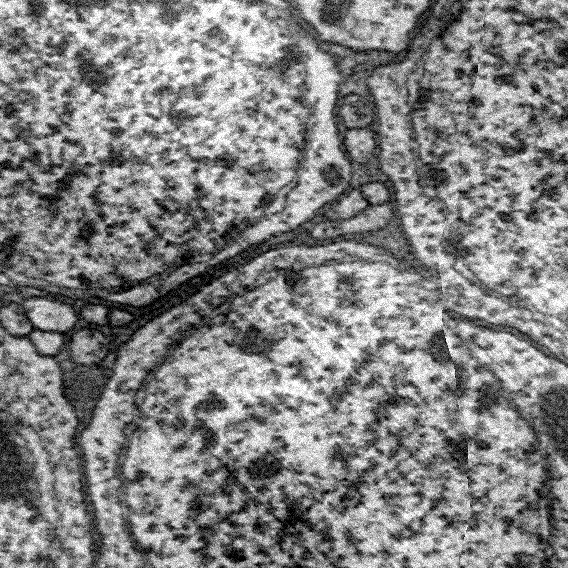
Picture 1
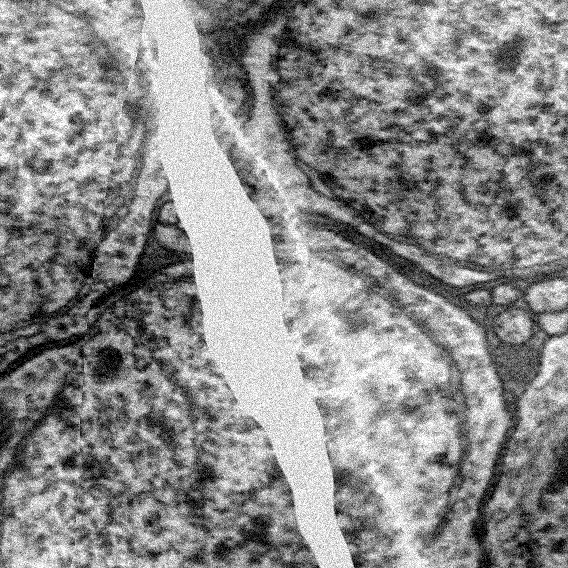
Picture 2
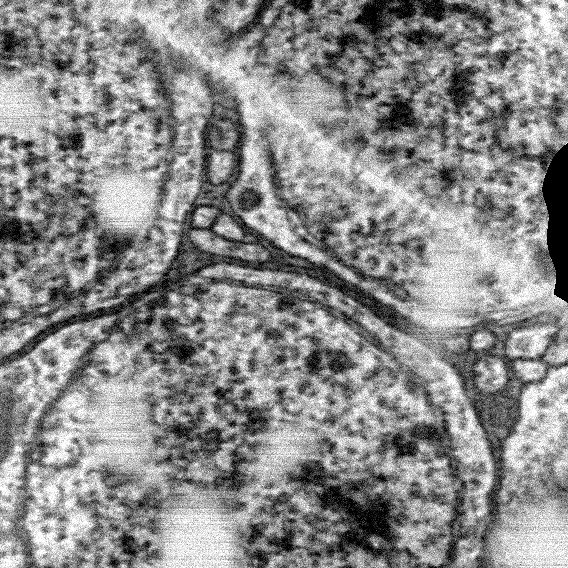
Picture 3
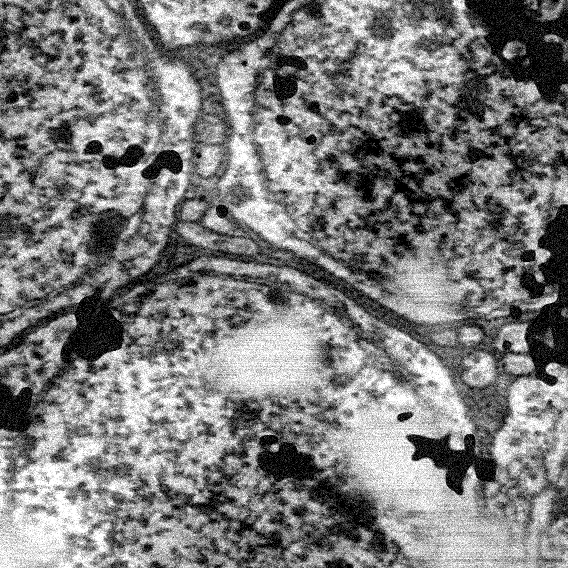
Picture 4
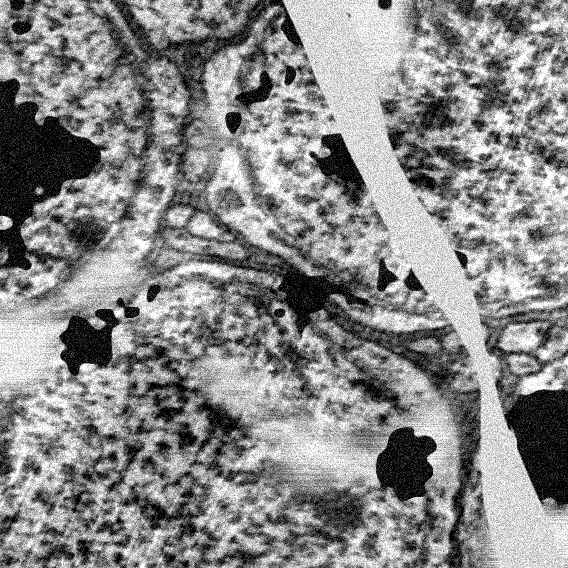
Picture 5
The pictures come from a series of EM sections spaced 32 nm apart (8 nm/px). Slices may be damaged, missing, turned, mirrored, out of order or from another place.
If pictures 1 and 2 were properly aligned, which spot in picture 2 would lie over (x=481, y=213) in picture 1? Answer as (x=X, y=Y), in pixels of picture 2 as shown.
(x=68, y=231)

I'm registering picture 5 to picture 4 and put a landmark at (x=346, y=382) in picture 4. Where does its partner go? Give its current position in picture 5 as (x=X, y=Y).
(x=318, y=392)

